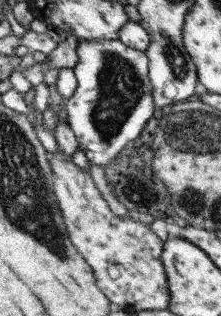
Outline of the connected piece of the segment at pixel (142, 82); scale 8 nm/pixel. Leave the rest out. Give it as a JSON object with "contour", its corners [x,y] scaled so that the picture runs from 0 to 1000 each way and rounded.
{"contour":[[[538,120],[353,123],[348,174],[353,196],[330,215],[348,275],[294,323],[299,377],[407,519],[466,532],[579,449],[629,437],[701,348],[674,184],[656,161],[606,158]]]}

